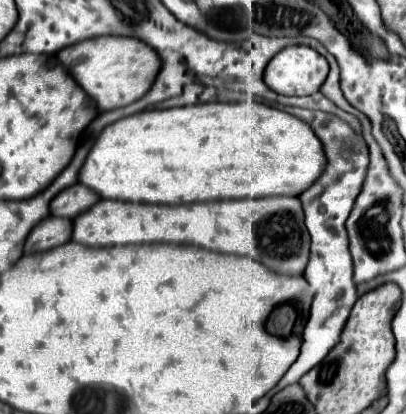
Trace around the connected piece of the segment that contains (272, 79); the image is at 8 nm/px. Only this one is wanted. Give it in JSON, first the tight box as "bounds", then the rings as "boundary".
{"bounds":[265,45,329,95],"boundary":[[[305,45],[281,49],[265,67],[265,85],[279,95],[313,95],[329,73],[327,59]]]}

